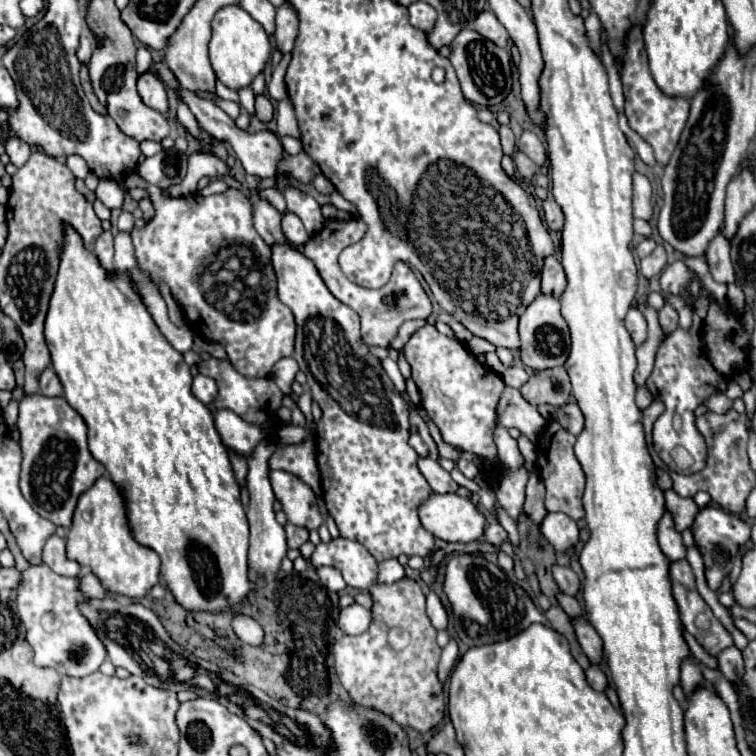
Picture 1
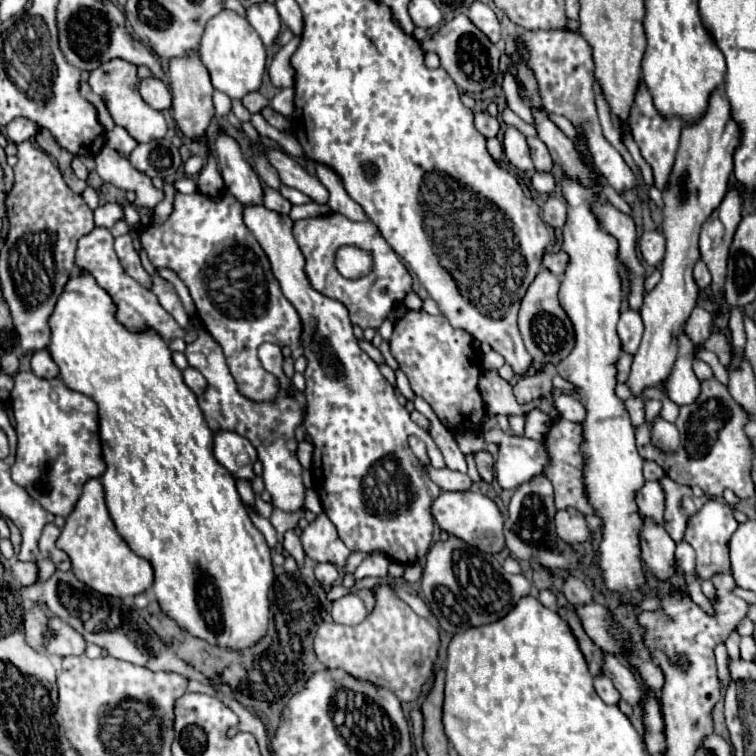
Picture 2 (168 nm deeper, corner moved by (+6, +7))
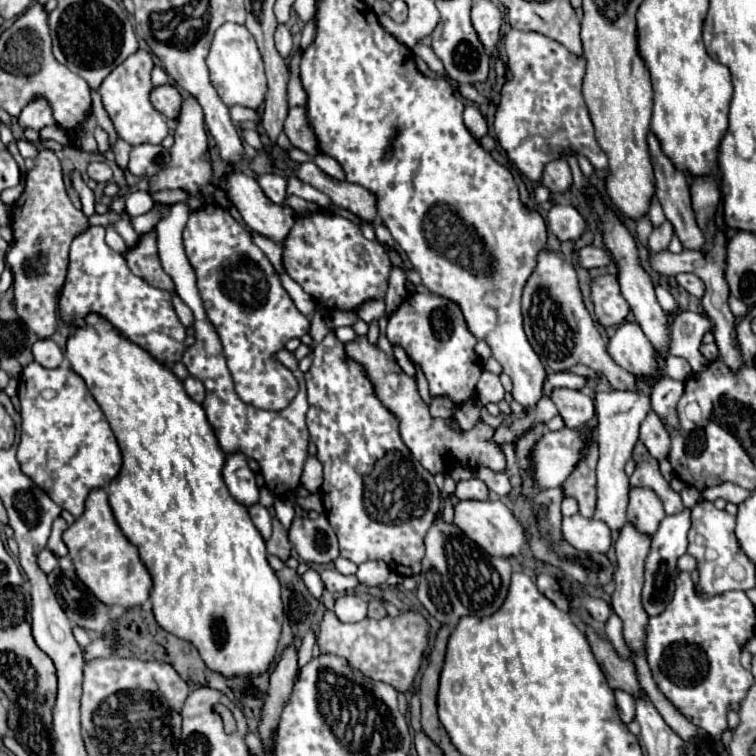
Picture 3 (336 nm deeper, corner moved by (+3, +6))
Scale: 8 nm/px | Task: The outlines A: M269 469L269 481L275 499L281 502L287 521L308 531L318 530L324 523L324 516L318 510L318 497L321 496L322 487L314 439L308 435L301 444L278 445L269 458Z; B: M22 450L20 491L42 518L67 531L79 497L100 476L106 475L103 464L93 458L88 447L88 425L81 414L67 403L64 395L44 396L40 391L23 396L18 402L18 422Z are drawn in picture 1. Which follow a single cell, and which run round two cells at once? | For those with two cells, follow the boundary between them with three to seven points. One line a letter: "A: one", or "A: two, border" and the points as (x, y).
A: two, border (270, 471), (272, 469), (291, 471), (298, 475), (318, 496)
B: one

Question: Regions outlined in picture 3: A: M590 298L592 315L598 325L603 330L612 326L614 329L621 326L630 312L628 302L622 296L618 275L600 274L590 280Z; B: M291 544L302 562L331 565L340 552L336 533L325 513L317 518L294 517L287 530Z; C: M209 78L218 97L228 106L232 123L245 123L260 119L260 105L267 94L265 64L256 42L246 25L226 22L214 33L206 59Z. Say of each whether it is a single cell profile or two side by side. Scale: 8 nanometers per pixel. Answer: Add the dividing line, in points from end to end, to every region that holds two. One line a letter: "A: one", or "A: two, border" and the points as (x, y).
A: one
B: one
C: two, border (228, 108), (239, 104), (254, 109), (257, 112)

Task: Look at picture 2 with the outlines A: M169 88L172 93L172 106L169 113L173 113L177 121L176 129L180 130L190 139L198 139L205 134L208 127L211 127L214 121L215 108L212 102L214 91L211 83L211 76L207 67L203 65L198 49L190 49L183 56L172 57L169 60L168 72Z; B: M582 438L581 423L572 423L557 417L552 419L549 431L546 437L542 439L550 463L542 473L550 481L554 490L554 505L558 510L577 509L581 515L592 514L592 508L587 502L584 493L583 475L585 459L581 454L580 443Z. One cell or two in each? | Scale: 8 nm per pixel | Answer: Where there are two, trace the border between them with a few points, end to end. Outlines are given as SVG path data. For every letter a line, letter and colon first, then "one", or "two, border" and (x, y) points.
A: one
B: one

